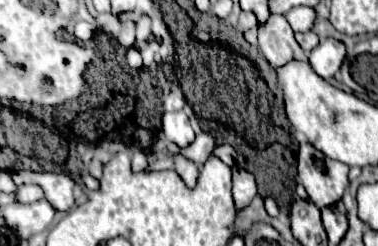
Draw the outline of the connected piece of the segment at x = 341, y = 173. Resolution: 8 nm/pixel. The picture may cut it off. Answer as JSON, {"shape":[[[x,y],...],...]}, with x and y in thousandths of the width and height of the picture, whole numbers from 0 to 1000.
{"shape":[[[796,577],[786,618],[786,707],[839,846],[870,837],[902,813],[923,675],[892,650],[865,650],[844,610],[828,610],[817,577]]]}

